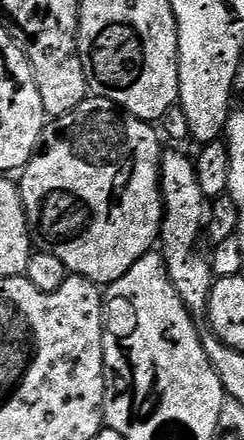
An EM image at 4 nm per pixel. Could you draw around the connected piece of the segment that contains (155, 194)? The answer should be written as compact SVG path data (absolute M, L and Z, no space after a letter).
M87 96L76 111L53 118L42 131L40 148L21 170L20 192L26 219L75 277L109 287L130 270L132 263L159 244L162 231L163 138L149 121L127 113L103 97Z

